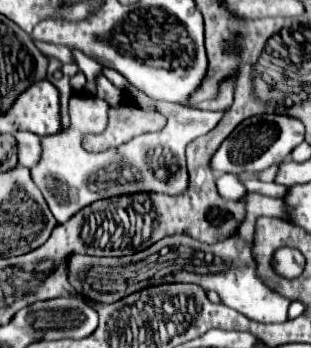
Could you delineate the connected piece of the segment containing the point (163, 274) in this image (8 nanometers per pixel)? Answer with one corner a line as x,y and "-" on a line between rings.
246,192
240,198
246,206
244,220
240,222
234,236
216,242
216,244
202,244
186,234
180,236
166,236
152,244
150,248
136,252
132,256
122,258
98,258
98,256
82,256
82,254
70,254
68,260
68,278
72,288
92,302
116,302
124,296
144,290
148,286
158,284
174,284
174,282
186,282
186,284
198,284
206,292
214,290
222,304
238,310
250,320
272,324
272,322
286,322
288,320
288,306
290,300
282,294
270,290
260,278
256,278
256,266
252,260
252,240
254,240
254,222
258,216
276,216
286,218
284,201
280,198
270,198
256,192

